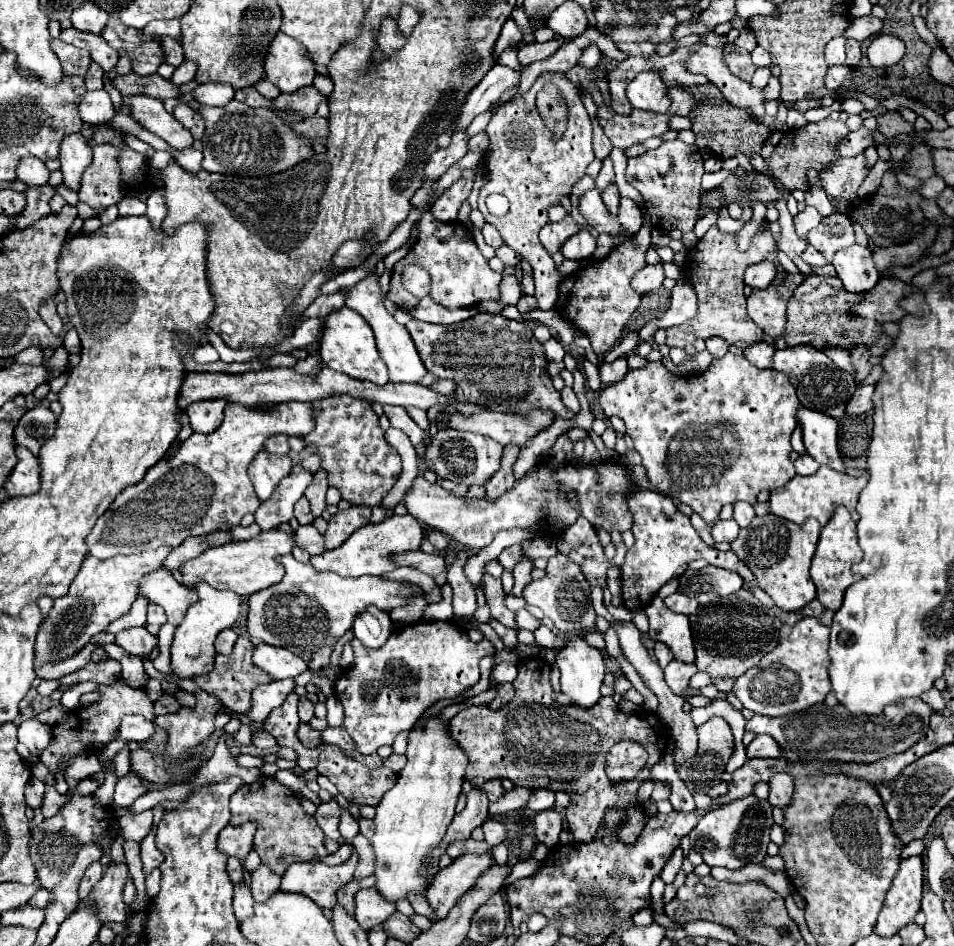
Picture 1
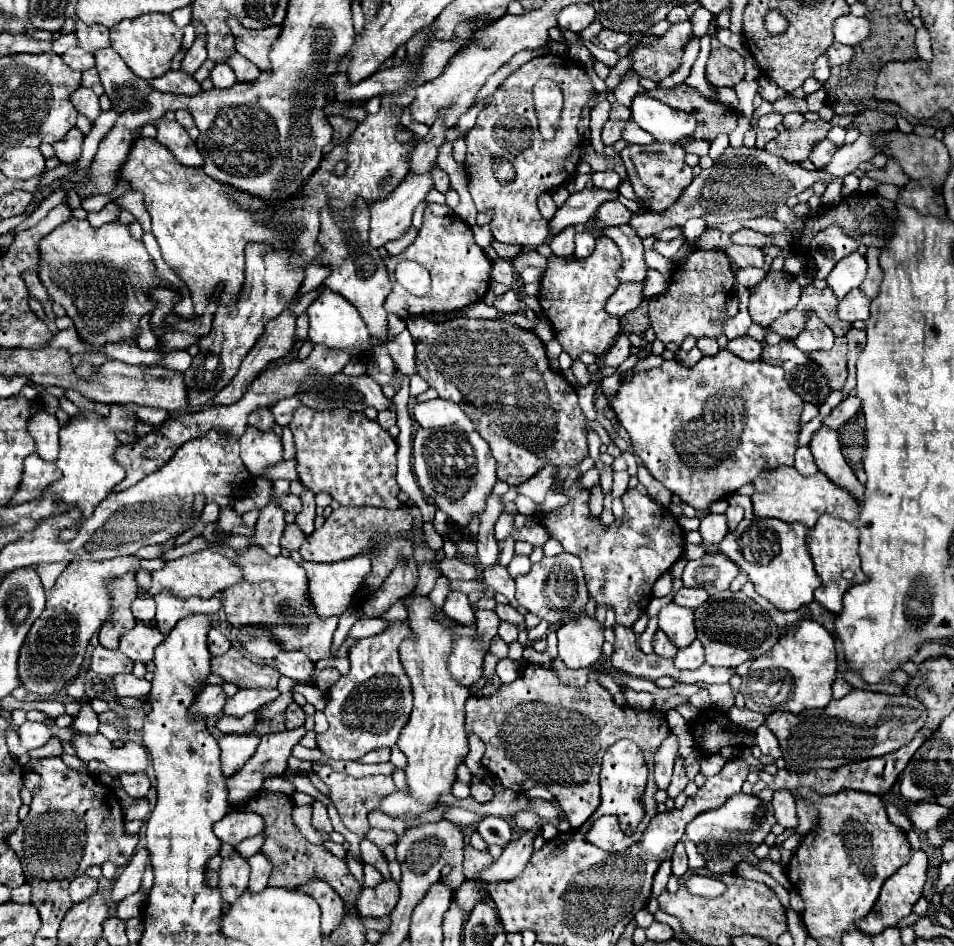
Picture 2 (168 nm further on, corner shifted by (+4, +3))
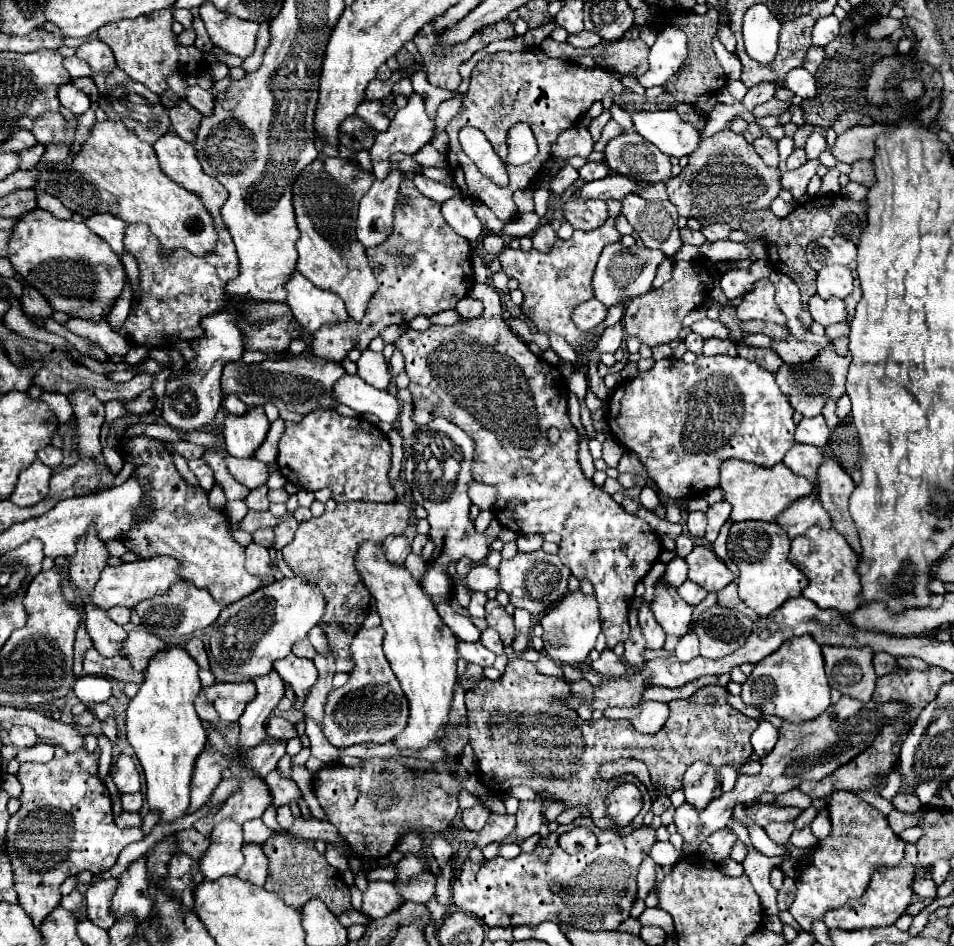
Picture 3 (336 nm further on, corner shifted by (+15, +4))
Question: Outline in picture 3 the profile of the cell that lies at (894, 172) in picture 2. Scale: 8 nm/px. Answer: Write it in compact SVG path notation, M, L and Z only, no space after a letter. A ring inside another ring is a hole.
M856 161L852 163L852 171L850 171L850 181L862 183L866 187L870 187L874 183L874 167L872 161Z

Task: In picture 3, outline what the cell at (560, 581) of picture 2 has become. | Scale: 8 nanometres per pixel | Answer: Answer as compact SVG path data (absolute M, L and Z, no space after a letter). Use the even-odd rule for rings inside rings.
M544 551L534 553L516 553L512 559L502 559L500 567L500 587L510 595L514 607L530 611L534 617L552 609L568 591L570 569L560 561L558 555L548 555Z

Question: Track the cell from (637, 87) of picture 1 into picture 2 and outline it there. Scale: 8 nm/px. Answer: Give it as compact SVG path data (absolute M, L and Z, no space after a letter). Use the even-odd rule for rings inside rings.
M641 90L631 102L631 118L661 142L677 144L681 138L695 132L695 118L687 112L675 110Z

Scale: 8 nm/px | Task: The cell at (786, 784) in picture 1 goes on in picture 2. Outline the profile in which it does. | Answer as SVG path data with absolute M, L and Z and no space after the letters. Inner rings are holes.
M775 790L771 806L775 810L775 818L781 826L793 830L797 826L797 814L795 814L795 798L791 790Z

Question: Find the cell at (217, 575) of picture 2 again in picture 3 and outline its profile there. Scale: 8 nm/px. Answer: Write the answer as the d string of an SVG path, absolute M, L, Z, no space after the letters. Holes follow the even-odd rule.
M154 557L154 559L138 559L132 563L120 563L114 567L104 567L104 573L100 573L100 581L96 583L96 589L92 591L92 601L100 605L100 609L108 611L112 607L136 607L144 599L152 599L156 593L166 593L170 585L178 583L180 577L176 571L180 565L172 557Z

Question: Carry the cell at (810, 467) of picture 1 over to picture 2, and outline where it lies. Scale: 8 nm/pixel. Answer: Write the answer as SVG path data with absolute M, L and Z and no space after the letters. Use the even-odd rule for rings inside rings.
M807 446L805 448L797 448L797 452L795 452L795 468L801 474L815 474L819 470Z

